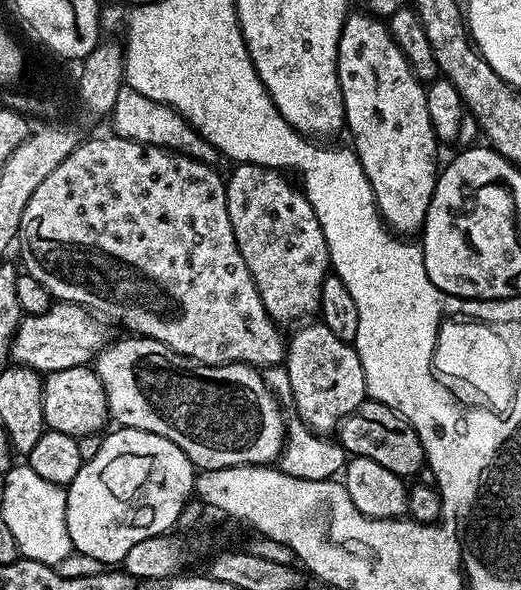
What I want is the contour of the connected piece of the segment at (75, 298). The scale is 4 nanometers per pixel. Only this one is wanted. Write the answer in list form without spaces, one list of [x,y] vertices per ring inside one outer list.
[[[107,137],[92,138],[89,142],[88,139],[81,141],[74,152],[70,152],[70,156],[66,156],[66,160],[62,160],[62,164],[58,164],[58,168],[54,168],[54,172],[50,172],[50,176],[46,176],[46,180],[42,180],[38,188],[34,188],[34,196],[30,196],[26,212],[22,212],[18,235],[18,262],[23,273],[38,280],[38,284],[56,302],[73,302],[85,306],[101,319],[109,323],[121,322],[128,329],[125,331],[158,340],[174,352],[185,354],[187,358],[193,358],[203,366],[221,366],[231,362],[241,362],[257,368],[281,365],[286,353],[286,338],[285,335],[280,335],[281,327],[266,312],[262,296],[258,296],[258,288],[250,276],[250,268],[246,268],[242,252],[234,240],[234,228],[230,228],[228,215],[226,182],[222,174],[220,178],[215,165],[201,162],[189,154],[163,150],[160,146],[147,146],[129,138]]]

